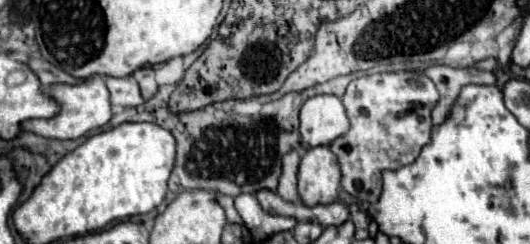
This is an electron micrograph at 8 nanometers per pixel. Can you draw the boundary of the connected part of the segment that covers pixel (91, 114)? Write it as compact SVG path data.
M92 75L86 81L80 81L76 85L54 83L52 87L48 87L46 95L52 97L60 105L58 115L54 115L50 119L28 119L22 123L24 131L32 131L32 133L36 133L40 137L48 137L48 139L78 139L92 129L104 127L112 117L108 89L100 75Z

